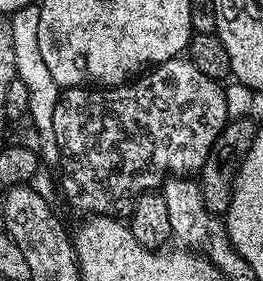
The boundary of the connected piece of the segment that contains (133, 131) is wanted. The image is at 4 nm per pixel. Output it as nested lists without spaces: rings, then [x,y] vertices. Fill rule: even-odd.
[[[185,55],[172,57],[124,85],[66,89],[59,103],[55,103],[53,118],[61,161],[59,189],[65,192],[70,207],[78,209],[81,215],[124,214],[139,194],[156,190],[170,175],[196,174],[213,150],[215,139],[231,120],[226,90],[203,75]]]

